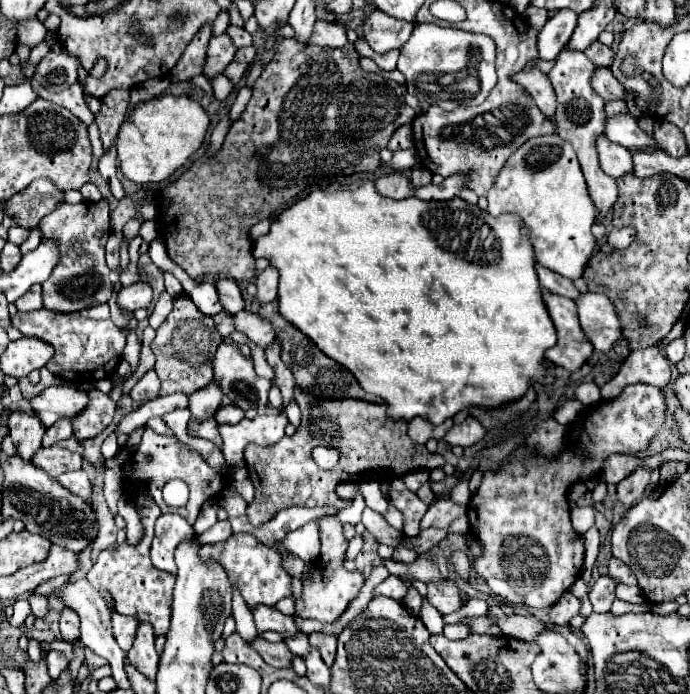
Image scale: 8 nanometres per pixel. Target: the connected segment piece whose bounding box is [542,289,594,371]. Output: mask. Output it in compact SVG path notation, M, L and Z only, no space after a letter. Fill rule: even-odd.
M544 289L542 299L558 335L558 343L546 351L546 357L568 371L578 371L594 349L580 329L576 303Z

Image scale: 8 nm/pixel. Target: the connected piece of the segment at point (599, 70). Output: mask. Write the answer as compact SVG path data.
M596 67L594 69L592 87L604 101L622 99L622 95L624 95L624 87L614 79L614 75L610 73L608 67Z

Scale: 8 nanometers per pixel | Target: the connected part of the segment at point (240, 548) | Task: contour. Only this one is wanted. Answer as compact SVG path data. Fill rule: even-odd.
M232 535L230 539L222 541L222 543L214 543L214 545L206 545L200 549L200 557L210 557L214 561L218 561L232 583L236 583L240 587L240 593L244 597L244 601L248 603L248 607L254 607L258 603L264 605L276 605L276 601L280 601L282 597L292 595L290 589L290 575L280 567L280 557L274 549L268 549L266 545L262 545L258 539L254 539L252 535Z

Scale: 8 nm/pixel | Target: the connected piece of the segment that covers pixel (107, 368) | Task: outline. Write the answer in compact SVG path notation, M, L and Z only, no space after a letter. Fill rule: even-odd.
M106 303L78 313L56 313L46 307L40 307L38 311L16 313L12 317L12 325L22 335L34 335L44 343L50 343L54 347L54 357L46 363L46 369L58 379L72 385L94 383L98 379L114 375L116 365L122 357L122 349L126 345L126 335L112 323L110 309Z

